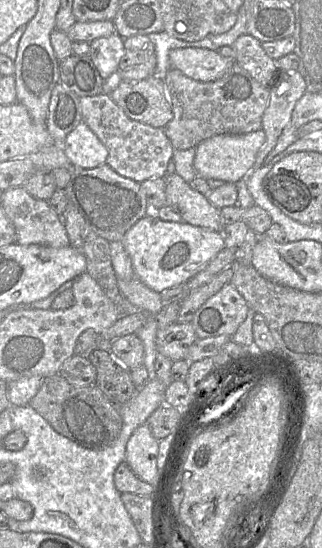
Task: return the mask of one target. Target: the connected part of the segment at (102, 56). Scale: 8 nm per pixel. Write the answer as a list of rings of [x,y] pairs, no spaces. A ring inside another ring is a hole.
[[[117,33],[99,37],[90,43],[89,57],[103,79],[118,70],[118,65],[125,53],[124,38]]]

